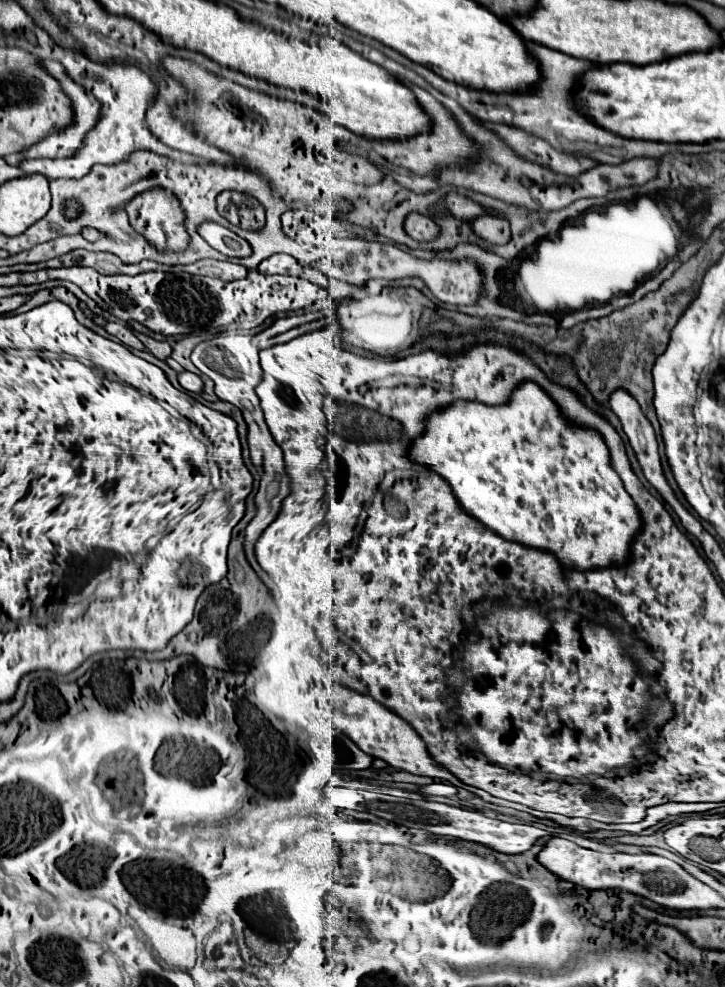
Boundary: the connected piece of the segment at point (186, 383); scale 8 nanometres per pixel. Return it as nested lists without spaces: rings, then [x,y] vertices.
[[[188,371],[178,373],[178,383],[188,393],[200,393],[202,391],[202,379],[194,373],[188,373]]]

